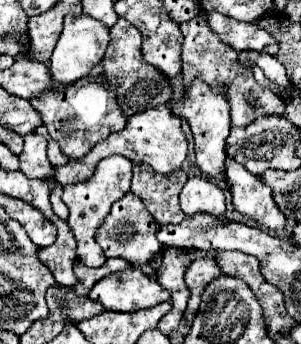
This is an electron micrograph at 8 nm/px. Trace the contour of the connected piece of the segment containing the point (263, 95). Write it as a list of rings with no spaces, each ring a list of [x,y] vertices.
[[[193,18],[189,22],[183,22],[181,32],[185,36],[185,42],[183,42],[183,84],[181,84],[183,94],[193,84],[193,78],[207,82],[211,88],[227,88],[225,98],[231,106],[231,126],[247,126],[259,116],[271,116],[271,114],[283,112],[283,100],[275,92],[259,86],[253,80],[253,72],[239,64],[237,52],[231,46],[217,40],[217,36],[207,28],[203,18]]]

